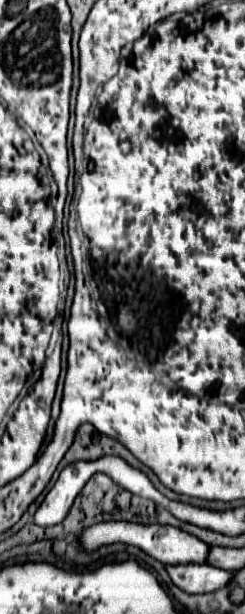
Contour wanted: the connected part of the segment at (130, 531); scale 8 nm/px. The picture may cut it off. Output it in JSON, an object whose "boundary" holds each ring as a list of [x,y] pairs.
{"boundary":[[[100,522],[90,526],[88,530],[84,530],[80,534],[80,540],[84,544],[84,548],[96,550],[102,544],[112,544],[112,542],[126,542],[126,544],[134,544],[140,550],[144,550],[146,554],[150,554],[152,558],[156,558],[162,564],[204,564],[210,552],[210,546],[204,544],[202,540],[198,540],[196,536],[182,532],[180,528],[174,526],[160,526],[160,524],[152,524],[152,526],[142,526],[142,524],[130,524],[130,522]]]}

